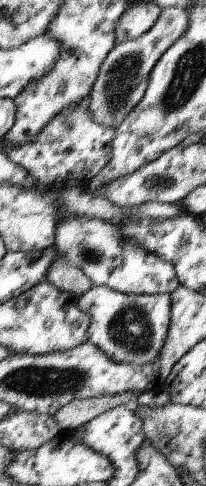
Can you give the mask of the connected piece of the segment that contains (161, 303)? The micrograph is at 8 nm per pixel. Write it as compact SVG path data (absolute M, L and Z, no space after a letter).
M94 285L76 304L91 318L87 340L117 363L145 365L159 358L171 323L171 296L129 295L106 285Z

